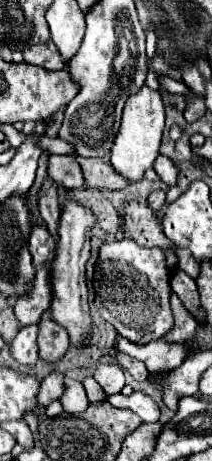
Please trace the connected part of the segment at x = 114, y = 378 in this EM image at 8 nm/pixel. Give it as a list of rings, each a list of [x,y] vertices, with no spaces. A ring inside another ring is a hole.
[[[99,363],[95,369],[95,379],[107,395],[119,393],[125,385],[125,375],[123,375],[121,367],[115,363]]]

